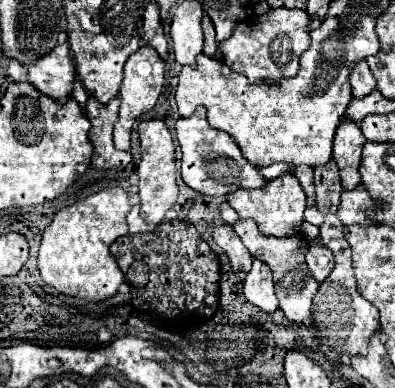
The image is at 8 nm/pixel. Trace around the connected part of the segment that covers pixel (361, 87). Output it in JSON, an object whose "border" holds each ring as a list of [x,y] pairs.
{"border":[[[359,61],[351,75],[349,75],[349,83],[351,83],[351,89],[353,89],[353,97],[361,99],[363,95],[367,95],[369,91],[375,89],[375,79],[367,67],[367,61]]]}

